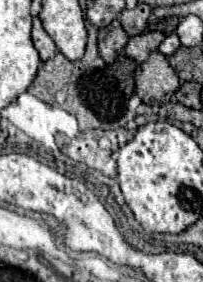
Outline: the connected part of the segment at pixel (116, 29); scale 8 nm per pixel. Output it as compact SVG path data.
M114 19L108 27L102 27L98 31L98 53L106 63L112 63L126 43L128 43L128 35L124 33L118 19Z

